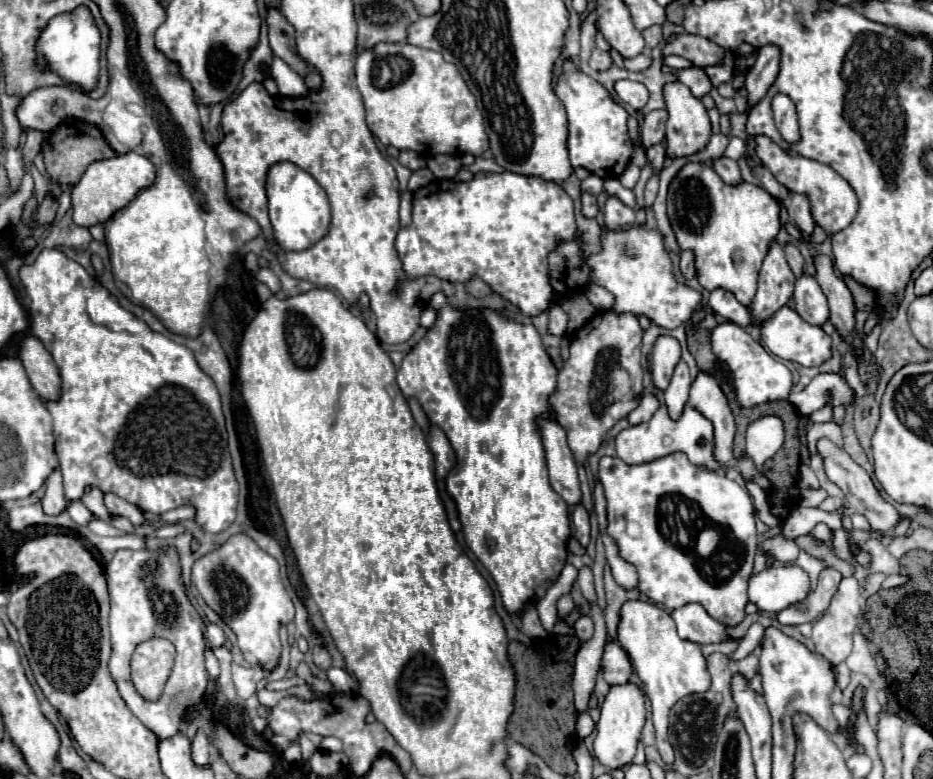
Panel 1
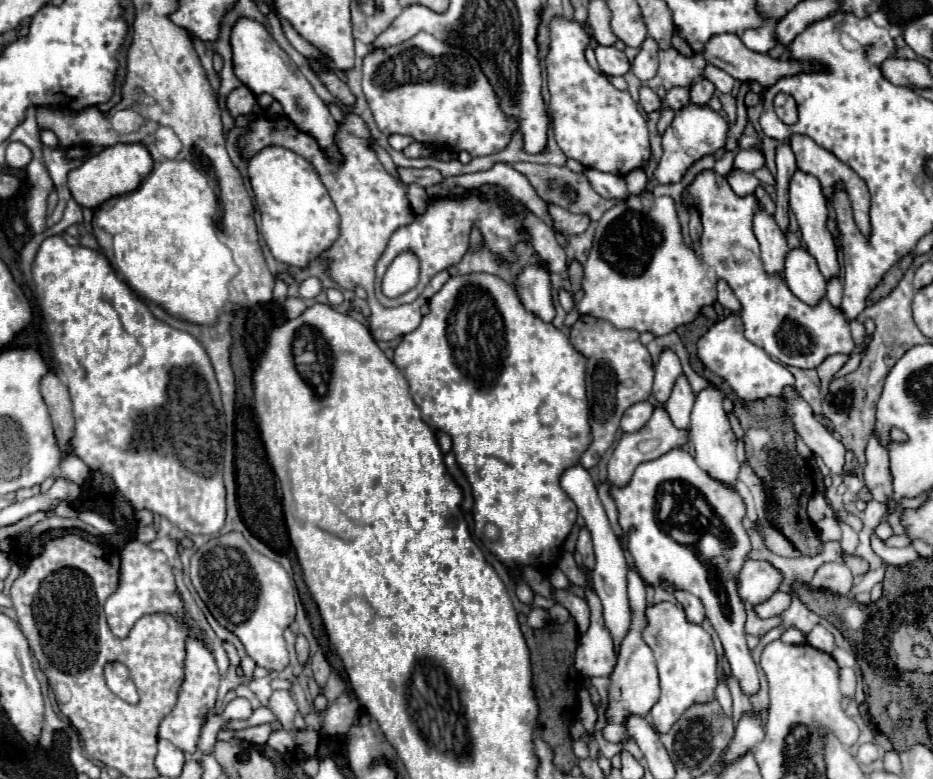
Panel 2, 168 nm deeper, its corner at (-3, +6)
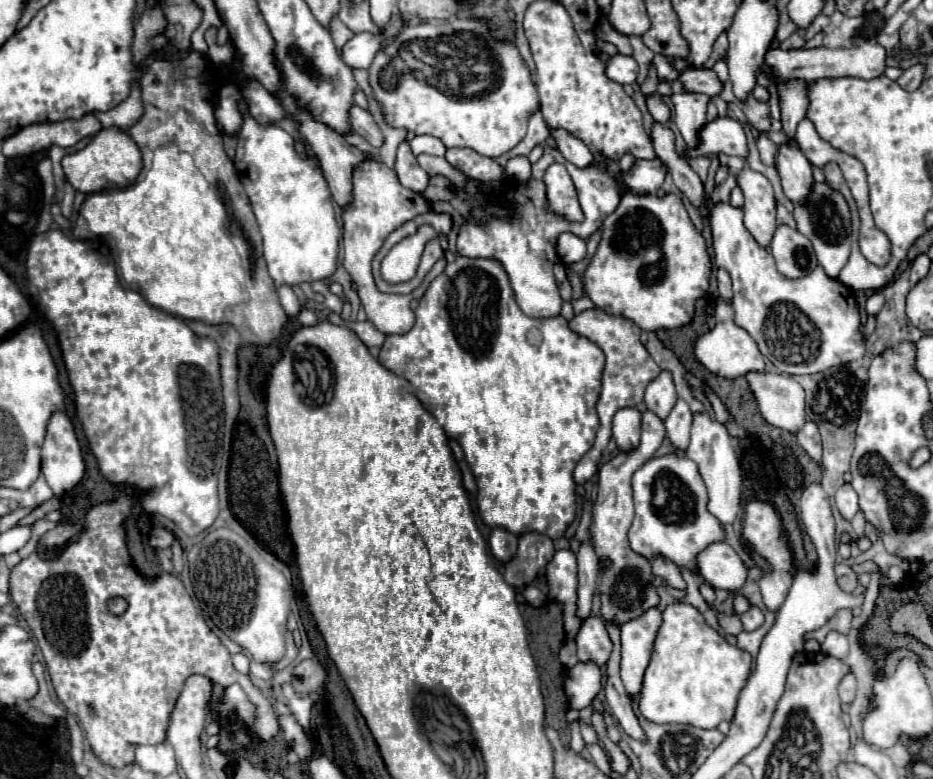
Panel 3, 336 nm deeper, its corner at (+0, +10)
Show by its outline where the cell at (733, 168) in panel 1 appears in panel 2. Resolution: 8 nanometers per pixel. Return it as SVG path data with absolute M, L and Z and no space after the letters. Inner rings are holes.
M732 168L726 178L728 178L728 184L732 186L732 190L734 190L738 196L752 194L752 192L756 190L756 186L760 184L760 180L758 180L754 174L748 174L748 172L738 170L738 168Z

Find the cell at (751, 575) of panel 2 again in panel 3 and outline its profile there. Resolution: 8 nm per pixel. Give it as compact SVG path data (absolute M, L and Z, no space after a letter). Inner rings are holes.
M713 542L695 558L697 574L713 588L737 590L745 584L747 568L727 542Z

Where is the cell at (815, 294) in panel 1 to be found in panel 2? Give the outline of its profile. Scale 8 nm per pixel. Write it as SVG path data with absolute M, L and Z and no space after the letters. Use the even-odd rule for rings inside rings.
M802 248L788 252L784 280L788 288L808 306L816 306L826 298L824 276L820 274L816 260Z

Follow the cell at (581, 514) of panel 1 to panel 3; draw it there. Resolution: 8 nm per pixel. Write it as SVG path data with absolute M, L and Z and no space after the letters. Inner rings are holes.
M589 542L581 544L577 552L579 562L579 586L577 586L577 618L583 622L591 616L591 602L599 582L599 560Z

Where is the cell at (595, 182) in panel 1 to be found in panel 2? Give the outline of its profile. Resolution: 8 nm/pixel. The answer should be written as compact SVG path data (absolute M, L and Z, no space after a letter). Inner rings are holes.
M484 184L478 188L478 192L484 194L484 198L478 194L470 194L466 198L430 198L424 214L416 216L414 222L398 228L392 234L386 252L382 254L382 258L376 264L376 298L382 306L400 306L400 304L416 300L434 274L438 274L450 266L456 266L462 260L462 256L468 252L468 238L470 238L472 228L478 228L482 232L484 246L498 258L498 262L508 262L508 264L516 262L516 252L514 252L516 244L522 240L530 242L530 234L522 226L522 218L524 218L522 214L526 212L526 208L522 204L514 202L512 196L500 186ZM402 252L412 252L420 260L420 280L410 292L402 294L398 298L386 298L382 294L382 278L388 270L388 266L392 264L392 260Z

